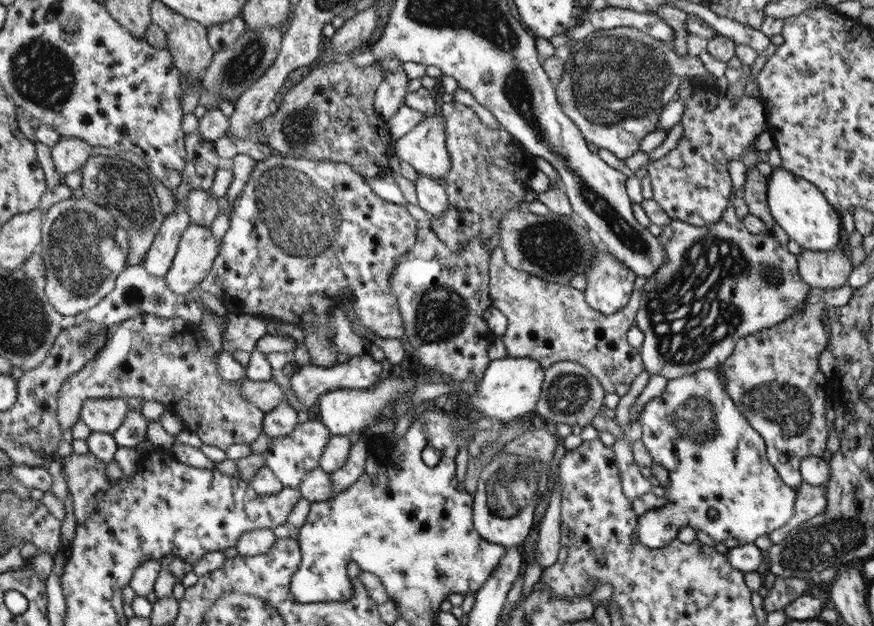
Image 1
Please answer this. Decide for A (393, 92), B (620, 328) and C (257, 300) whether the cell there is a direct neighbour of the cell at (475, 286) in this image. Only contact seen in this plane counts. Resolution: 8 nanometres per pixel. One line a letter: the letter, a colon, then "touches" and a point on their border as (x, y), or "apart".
A: apart
B: touches (489, 281)
C: touches (396, 296)

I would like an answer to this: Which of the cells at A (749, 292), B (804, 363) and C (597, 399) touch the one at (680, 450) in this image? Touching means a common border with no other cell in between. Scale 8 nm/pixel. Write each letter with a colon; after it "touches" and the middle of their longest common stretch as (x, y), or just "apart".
A: touches (691, 373)
B: touches (753, 429)
C: apart

